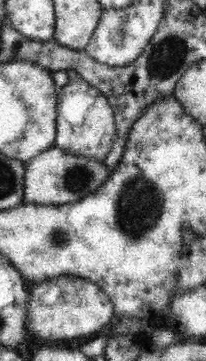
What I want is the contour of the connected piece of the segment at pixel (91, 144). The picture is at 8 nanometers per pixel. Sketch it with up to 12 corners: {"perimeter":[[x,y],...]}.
{"perimeter":[[82,79],[60,97],[86,91],[96,97],[82,125],[57,115],[58,149],[104,162],[118,138],[114,110]]}

